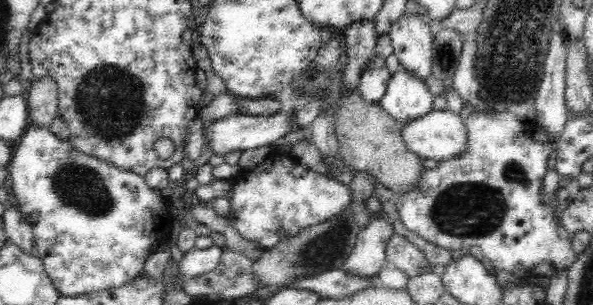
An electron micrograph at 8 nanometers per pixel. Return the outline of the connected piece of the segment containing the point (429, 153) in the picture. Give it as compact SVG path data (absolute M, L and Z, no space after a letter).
M449 109L432 111L400 126L409 151L424 159L449 160L466 151L464 118Z

